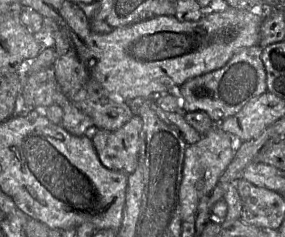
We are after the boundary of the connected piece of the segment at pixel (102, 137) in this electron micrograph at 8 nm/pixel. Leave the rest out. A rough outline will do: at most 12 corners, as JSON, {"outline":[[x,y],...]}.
{"outline":[[139,115],[115,131],[94,128],[102,164],[133,173],[139,162]]}

